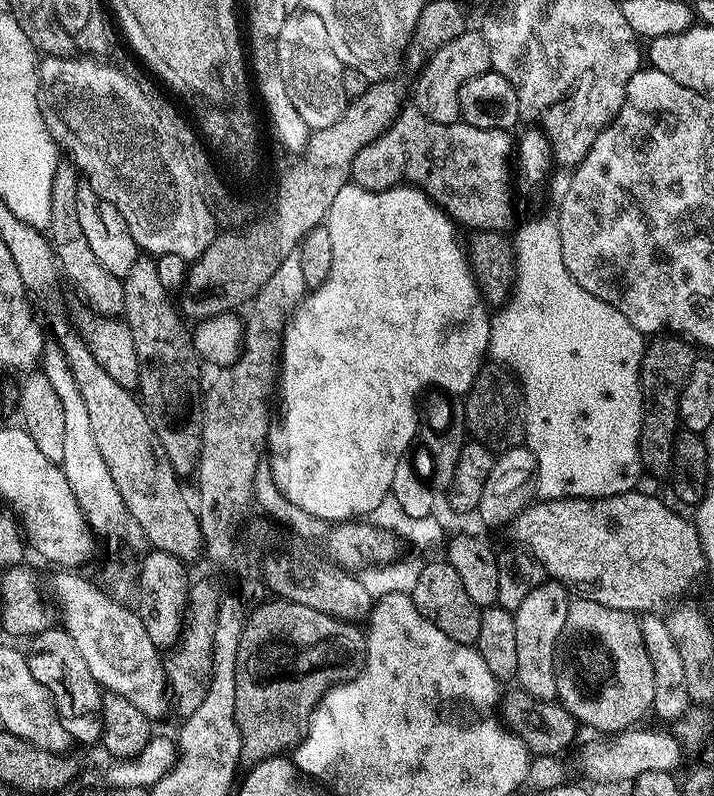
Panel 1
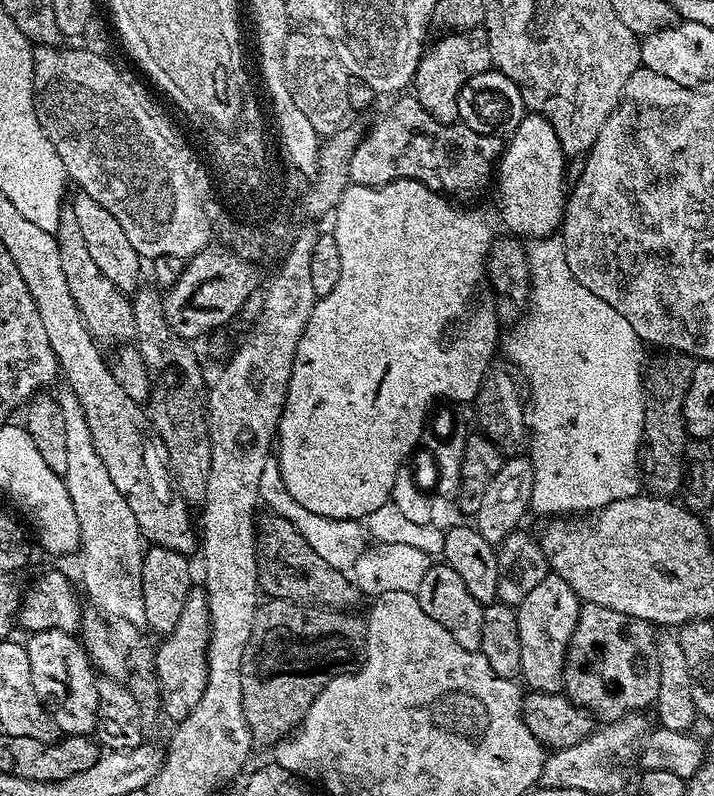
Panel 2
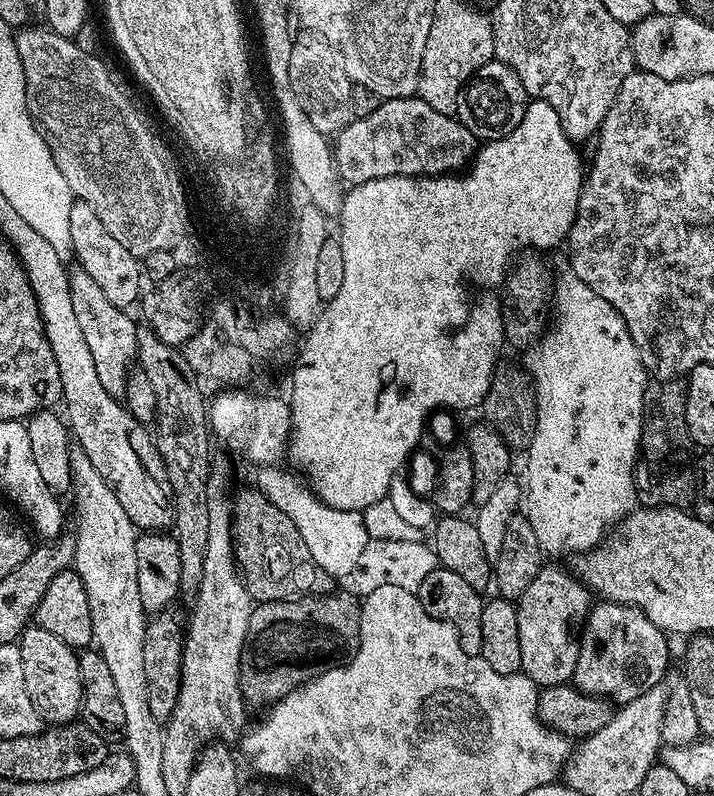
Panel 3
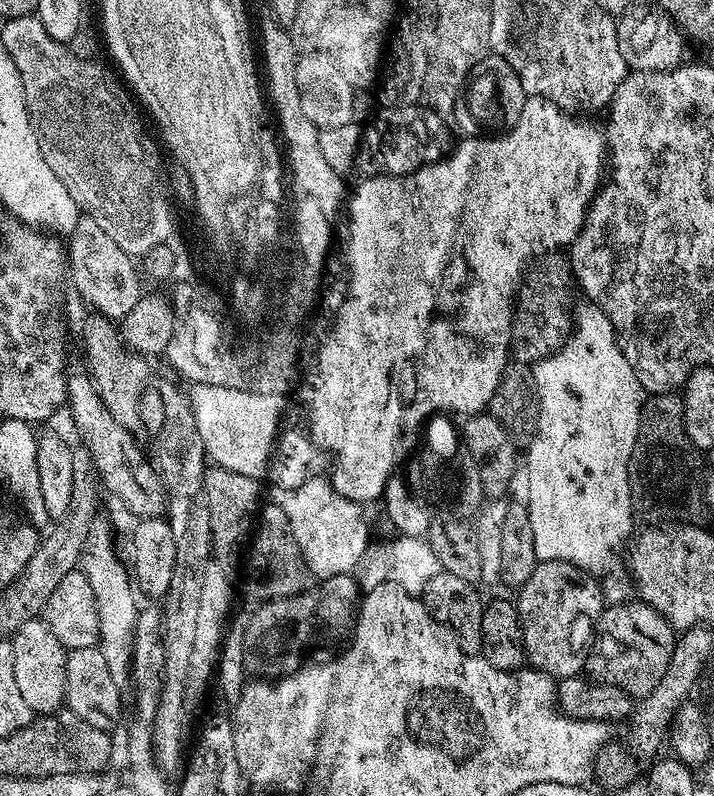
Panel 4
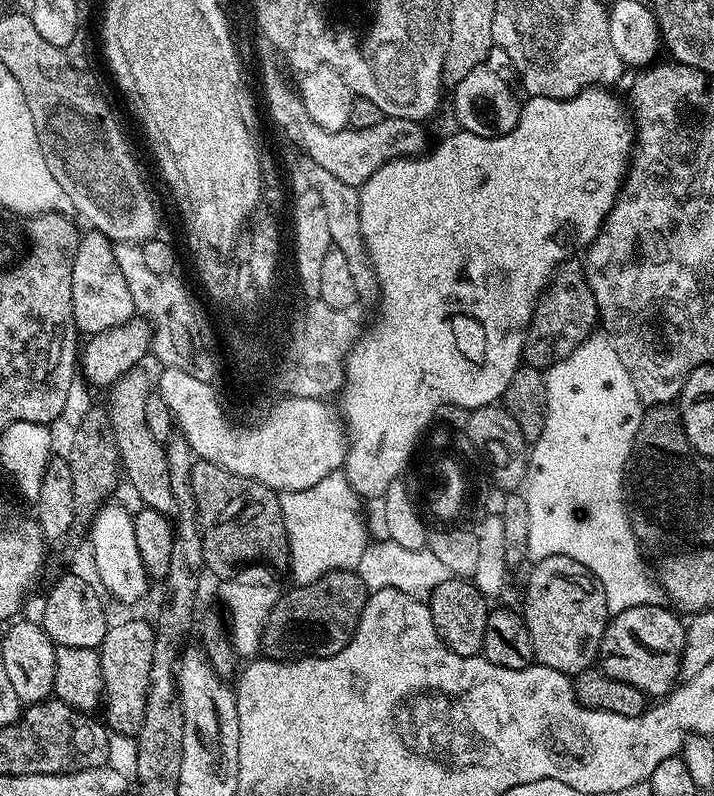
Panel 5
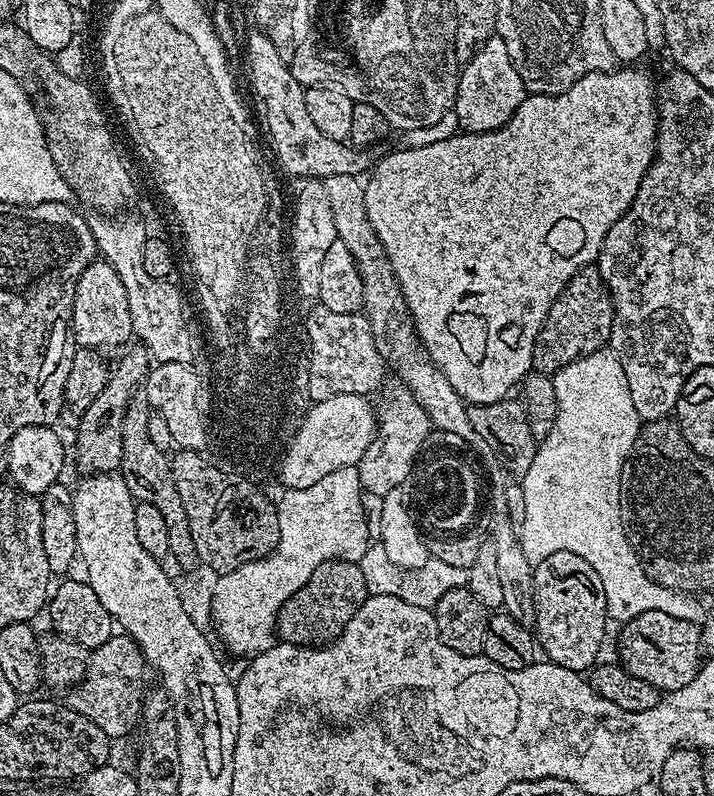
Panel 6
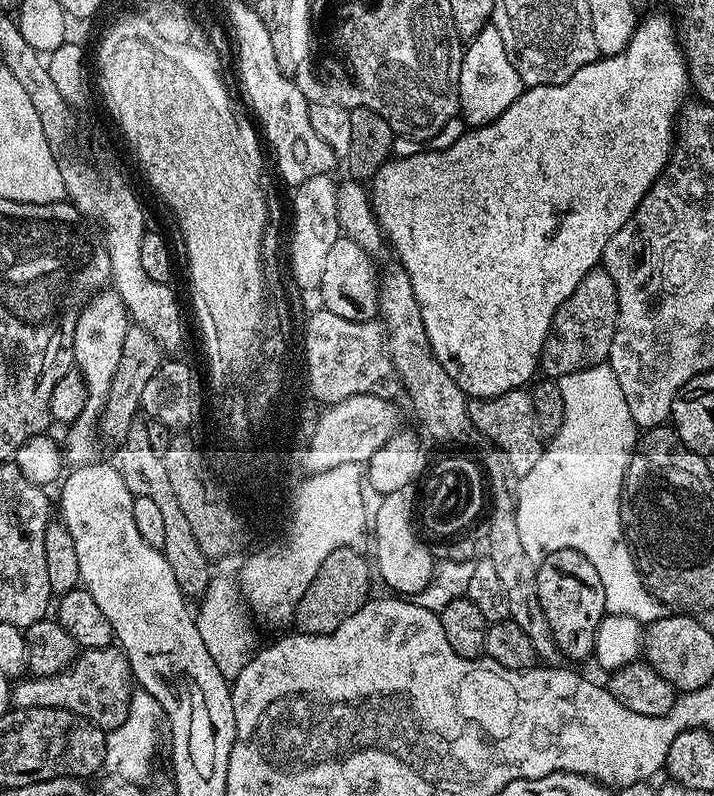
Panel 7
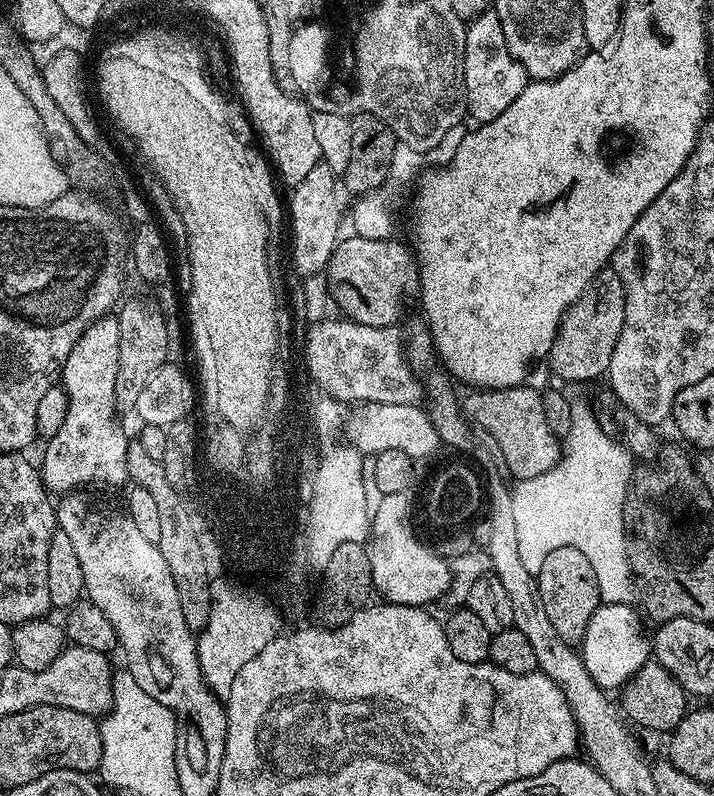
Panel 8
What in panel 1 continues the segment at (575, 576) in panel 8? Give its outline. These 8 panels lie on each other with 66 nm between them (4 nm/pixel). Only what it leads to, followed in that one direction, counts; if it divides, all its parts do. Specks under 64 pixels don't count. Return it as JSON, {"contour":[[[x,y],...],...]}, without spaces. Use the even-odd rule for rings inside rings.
{"contour":[[[551,578],[532,590],[523,599],[522,604],[514,612],[514,631],[518,646],[518,670],[515,683],[526,693],[539,700],[556,700],[556,653],[562,634],[562,626],[566,624],[566,610],[570,603],[569,589]]]}

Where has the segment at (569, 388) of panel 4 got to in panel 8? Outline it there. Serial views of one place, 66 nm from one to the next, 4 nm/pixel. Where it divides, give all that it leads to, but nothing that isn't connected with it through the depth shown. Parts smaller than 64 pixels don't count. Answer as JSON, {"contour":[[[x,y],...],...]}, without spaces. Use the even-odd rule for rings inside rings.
{"contour":[[[576,406],[570,430],[562,438],[562,452],[558,463],[546,474],[521,480],[511,489],[522,566],[539,569],[550,550],[582,550],[596,575],[601,601],[627,604],[634,596],[624,534],[624,499],[630,483],[628,449],[618,447],[617,441],[599,428],[595,415],[588,416],[586,409]]]}

